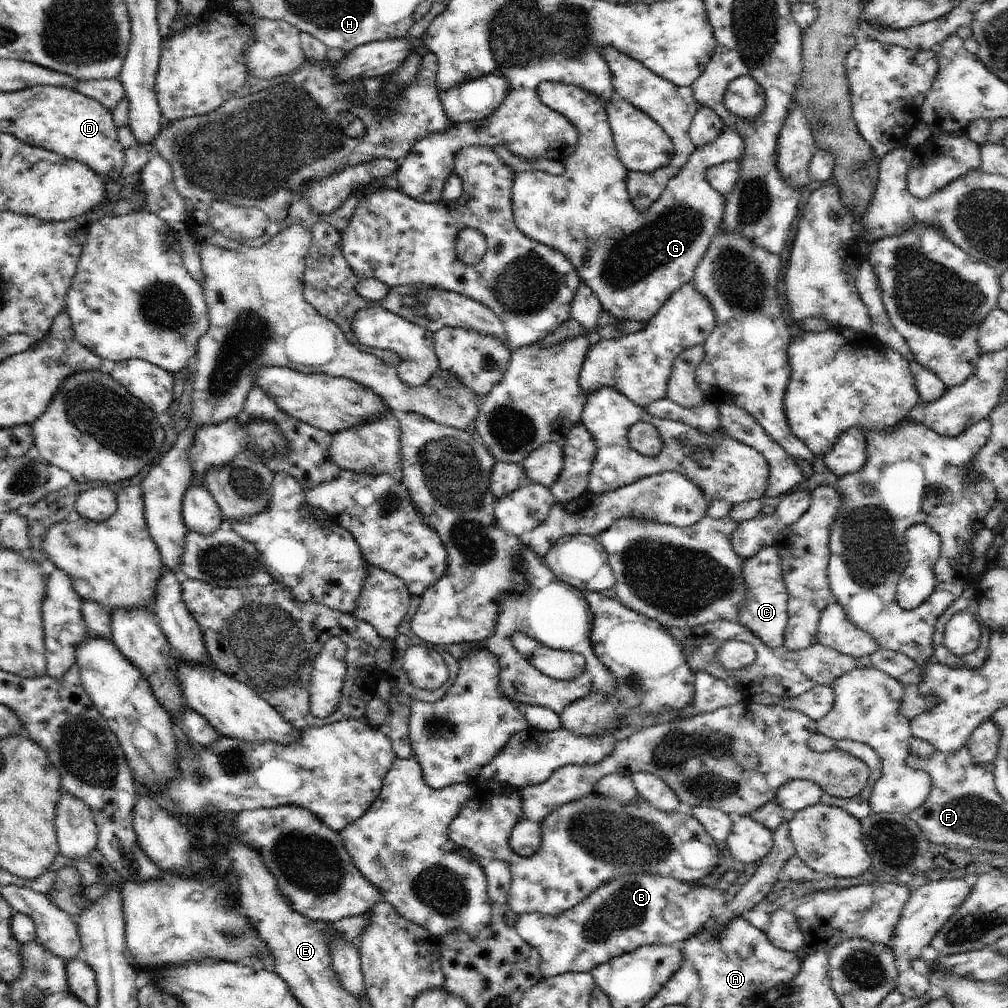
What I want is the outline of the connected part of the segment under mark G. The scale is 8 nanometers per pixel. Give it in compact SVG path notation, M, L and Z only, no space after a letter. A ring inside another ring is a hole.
M547 81L539 85L538 91L546 107L558 111L571 121L579 133L579 140L574 153L565 157L565 172L561 175L541 171L517 174L511 187L513 223L519 232L531 240L560 250L575 266L583 284L599 298L604 313L610 314L615 320L650 320L678 288L692 281L695 269L718 232L727 199L712 189L707 180L707 171L727 161L740 162L745 152L744 140L735 129L725 126L725 130L711 144L695 148L680 173L666 184L658 200L644 213L640 213L632 204L627 190L629 172L619 160L611 124L605 112L608 103L600 101L593 93L563 83ZM602 234L606 234L608 242L614 240L610 250L597 247L596 242Z

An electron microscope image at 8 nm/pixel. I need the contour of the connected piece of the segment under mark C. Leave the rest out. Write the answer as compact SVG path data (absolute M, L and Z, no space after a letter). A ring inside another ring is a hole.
M775 546L761 549L757 554L745 560L743 565L744 581L748 588L747 598L739 609L738 623L762 640L769 648L784 645L784 634L789 615L787 601L789 595L782 573L780 552ZM741 610L741 611L740 611Z

